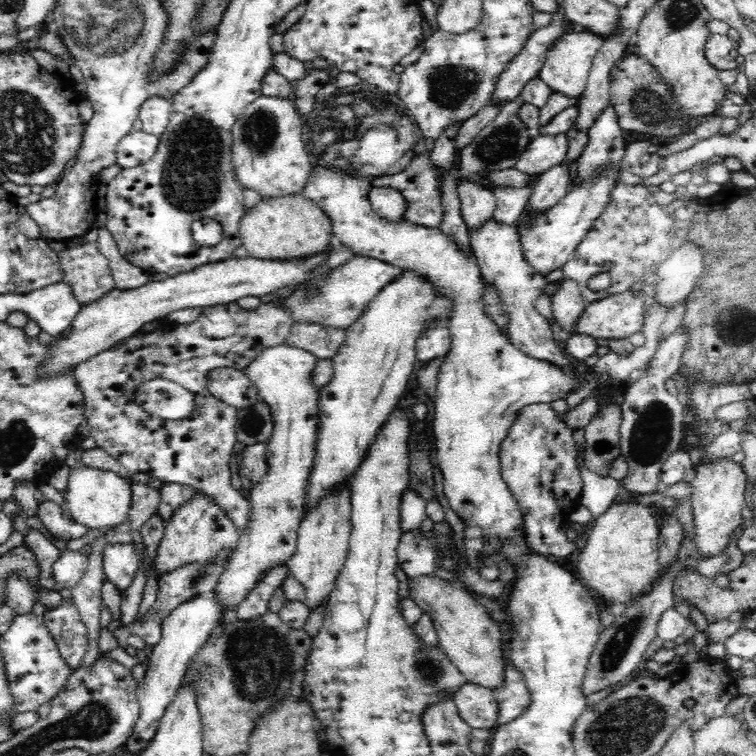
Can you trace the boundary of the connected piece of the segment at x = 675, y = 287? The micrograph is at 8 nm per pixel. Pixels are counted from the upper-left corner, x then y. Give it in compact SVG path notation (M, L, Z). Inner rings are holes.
M685 242L658 266L654 286L656 303L670 310L694 290L704 268L702 250L693 242Z

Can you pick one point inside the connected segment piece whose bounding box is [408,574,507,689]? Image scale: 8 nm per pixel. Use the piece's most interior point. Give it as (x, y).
(467, 634)

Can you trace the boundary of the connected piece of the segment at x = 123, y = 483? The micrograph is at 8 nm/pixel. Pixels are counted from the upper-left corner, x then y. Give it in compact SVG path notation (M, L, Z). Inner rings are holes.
M78 464L72 467L70 478L64 489L66 503L64 509L72 514L72 520L90 530L116 527L123 524L129 516L132 505L131 482L110 470L97 470Z

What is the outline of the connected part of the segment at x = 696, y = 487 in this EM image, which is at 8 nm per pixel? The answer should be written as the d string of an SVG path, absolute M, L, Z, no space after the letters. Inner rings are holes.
M732 458L700 464L695 466L694 471L695 476L691 480L693 492L690 498L695 523L694 547L698 549L698 555L702 555L702 560L724 553L734 529L743 524L742 510L747 506L747 475L741 464L736 464Z

